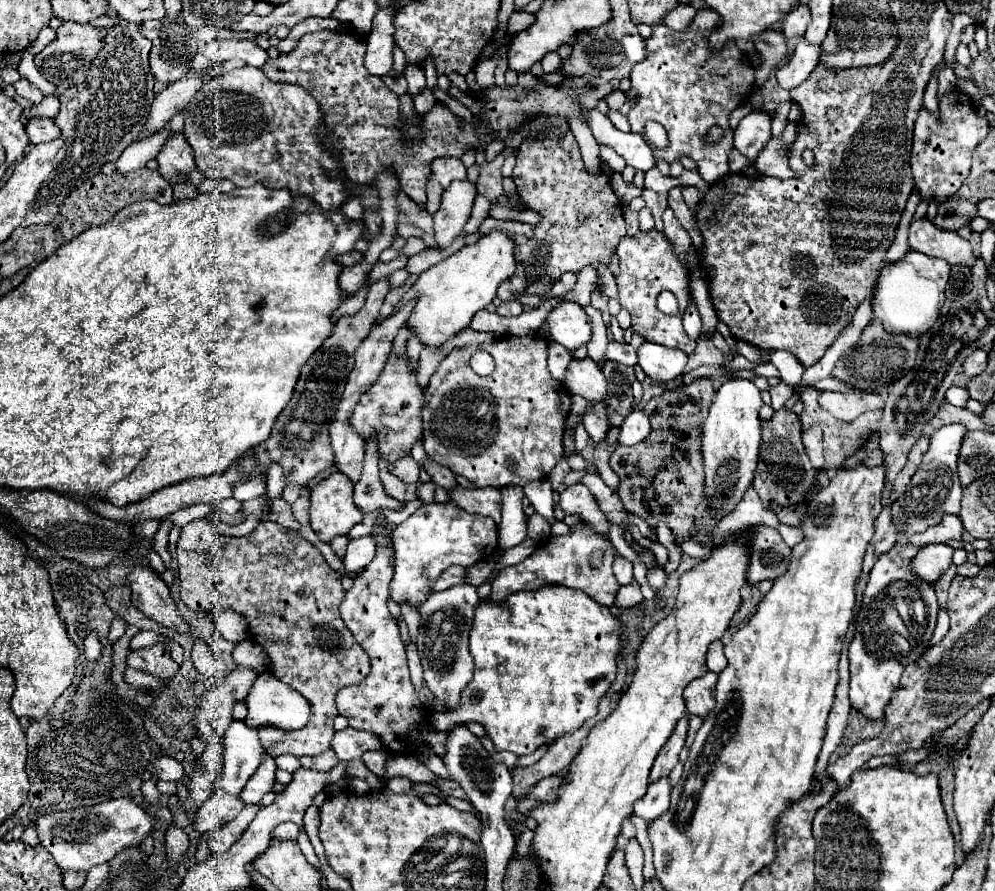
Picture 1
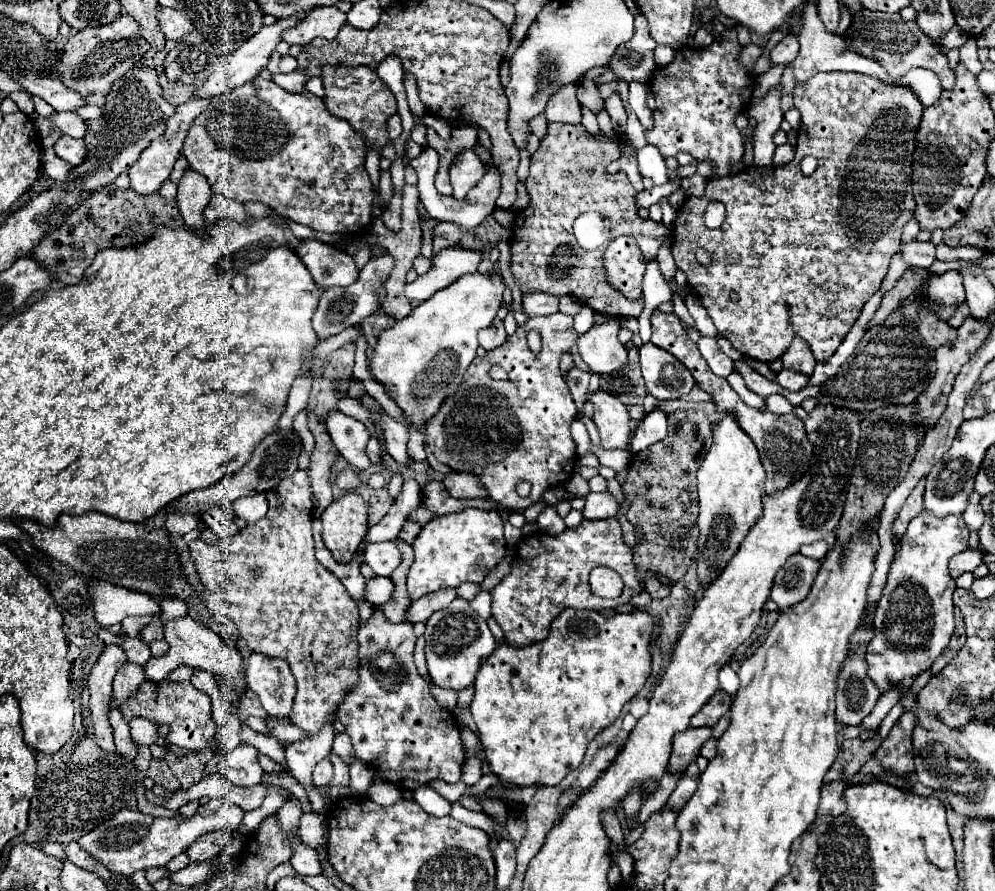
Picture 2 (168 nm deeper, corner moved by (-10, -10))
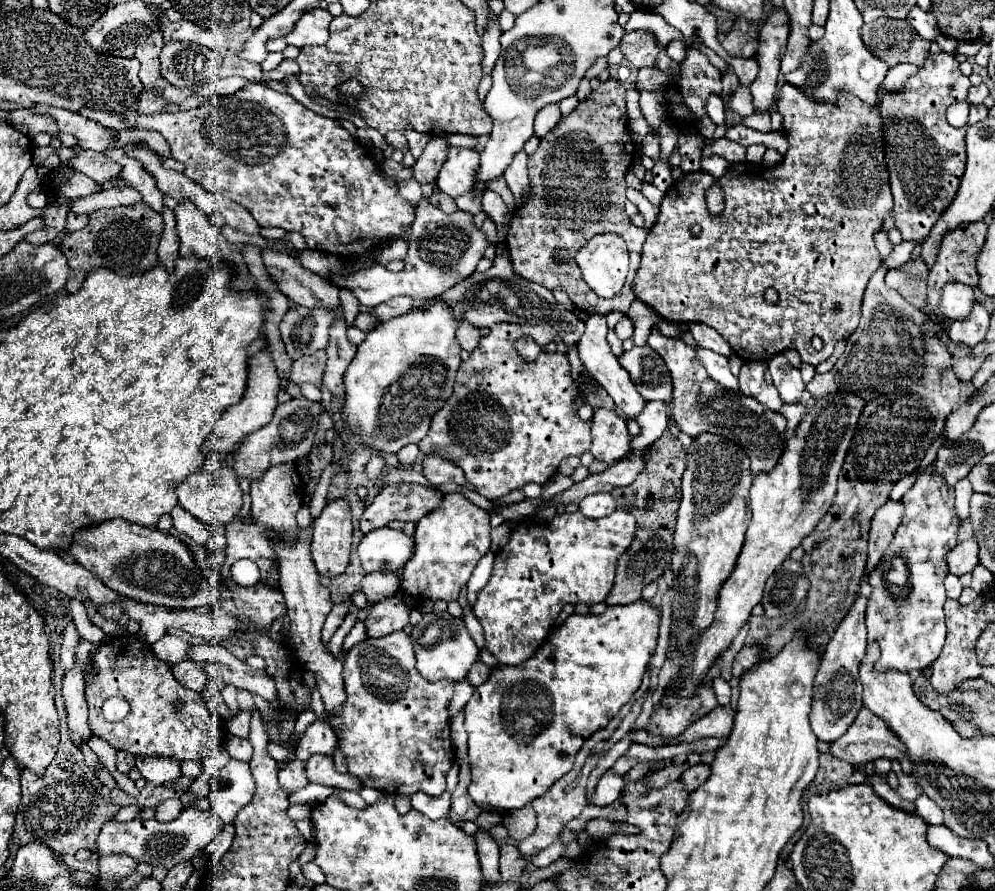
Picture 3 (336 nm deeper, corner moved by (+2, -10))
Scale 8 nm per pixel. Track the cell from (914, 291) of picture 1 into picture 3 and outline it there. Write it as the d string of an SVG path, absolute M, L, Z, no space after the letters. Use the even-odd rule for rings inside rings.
M949 282L943 286L943 298L941 298L941 308L949 316L949 320L961 320L971 314L971 306L975 302L973 288L961 282Z

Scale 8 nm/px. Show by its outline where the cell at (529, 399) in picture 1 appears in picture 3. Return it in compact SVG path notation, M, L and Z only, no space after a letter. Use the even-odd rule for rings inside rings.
M495 324L489 334L479 340L477 350L461 362L459 374L455 378L453 394L445 406L433 416L427 436L419 442L423 454L437 452L443 458L455 462L463 472L467 482L471 482L481 496L487 500L509 494L511 490L523 488L527 482L543 486L555 472L563 458L581 456L591 446L591 428L577 414L575 400L579 390L571 380L571 368L567 356L561 352L543 352L535 362L527 364L515 352L515 340L521 334L529 334L539 346L549 344L555 338L555 330L549 324L521 326L521 324Z

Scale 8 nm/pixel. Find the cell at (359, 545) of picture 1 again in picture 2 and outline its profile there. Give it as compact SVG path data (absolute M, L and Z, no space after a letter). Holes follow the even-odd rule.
M395 542L369 544L365 550L365 562L377 576L391 576L391 572L401 562L401 552L395 546Z

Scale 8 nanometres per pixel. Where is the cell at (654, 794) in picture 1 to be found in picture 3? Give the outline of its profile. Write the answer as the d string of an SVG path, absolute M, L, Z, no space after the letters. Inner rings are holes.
M697 764L697 766L691 766L691 768L681 776L681 782L683 782L689 790L695 790L695 788L699 788L709 776L711 776L711 768L709 768L707 764Z

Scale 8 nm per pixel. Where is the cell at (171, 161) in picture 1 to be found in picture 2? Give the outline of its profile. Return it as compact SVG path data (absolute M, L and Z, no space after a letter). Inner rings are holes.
M185 168L181 180L177 182L177 206L185 218L185 226L195 230L205 228L203 208L209 204L211 194L207 178L191 168Z

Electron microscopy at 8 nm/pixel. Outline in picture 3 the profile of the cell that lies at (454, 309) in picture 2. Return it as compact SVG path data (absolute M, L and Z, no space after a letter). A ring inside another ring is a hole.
M435 302L425 310L415 310L399 318L391 318L371 330L363 344L357 346L357 354L345 372L345 400L341 418L349 426L347 434L357 436L363 446L377 452L397 454L407 444L417 444L429 430L429 422L443 402L451 396L457 368L461 364L461 346L455 340L459 320L453 318L451 308L445 302Z

